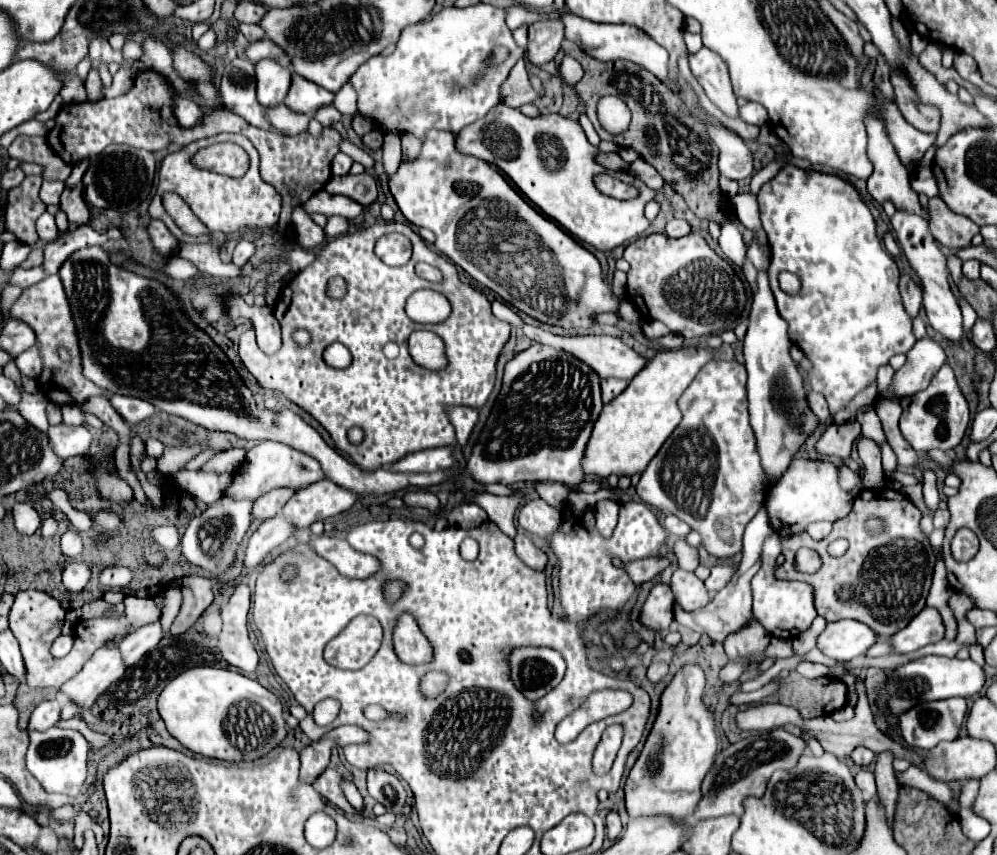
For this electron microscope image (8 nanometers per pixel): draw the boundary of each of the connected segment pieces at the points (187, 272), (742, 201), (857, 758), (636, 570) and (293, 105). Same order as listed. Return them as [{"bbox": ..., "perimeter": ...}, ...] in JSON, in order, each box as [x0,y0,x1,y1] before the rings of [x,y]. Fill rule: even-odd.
[{"bbox":[163,257,199,279],"perimeter":[[[173,257],[163,271],[169,273],[173,279],[191,279],[191,277],[195,277],[199,273],[199,269],[191,261],[187,261],[183,257]]]},{"bbox":[731,193,765,243],"perimeter":[[[741,193],[731,199],[731,209],[737,215],[737,219],[747,227],[747,229],[757,229],[759,231],[759,241],[765,243],[763,231],[759,225],[759,209],[757,209],[757,199],[751,193]]]},{"bbox":[851,747,875,767],"perimeter":[[[857,747],[857,749],[851,753],[851,759],[855,761],[855,765],[867,767],[867,765],[871,765],[871,763],[875,761],[875,753],[869,751],[867,747]]]},{"bbox":[623,557,670,585],"perimeter":[[[649,557],[639,559],[639,561],[631,561],[631,563],[623,565],[623,567],[629,573],[629,577],[633,579],[633,583],[641,585],[641,583],[651,581],[655,575],[659,575],[669,564],[670,561],[666,557]]]},{"bbox":[285,75,335,115],"perimeter":[[[293,75],[289,95],[285,97],[285,105],[303,115],[315,115],[317,109],[325,105],[333,105],[335,95],[331,91],[325,91],[323,87],[317,87],[315,83],[309,83],[307,79],[301,79],[299,75]]]}]

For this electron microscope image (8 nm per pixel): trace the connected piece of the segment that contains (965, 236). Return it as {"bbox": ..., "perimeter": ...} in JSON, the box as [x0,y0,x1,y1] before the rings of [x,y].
{"bbox":[929,197,979,249],"perimeter":[[[939,197],[929,199],[929,217],[933,223],[939,223],[939,243],[949,249],[961,249],[971,243],[971,237],[979,233],[977,223],[965,215],[951,211]]]}

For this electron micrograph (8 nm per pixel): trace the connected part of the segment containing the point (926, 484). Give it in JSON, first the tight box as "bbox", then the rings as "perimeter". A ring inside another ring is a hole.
{"bbox":[923,469,939,513],"perimeter":[[[925,469],[923,471],[923,499],[925,499],[925,505],[931,513],[937,511],[939,507],[939,493],[937,493],[937,487],[935,487],[935,473],[931,469]]]}

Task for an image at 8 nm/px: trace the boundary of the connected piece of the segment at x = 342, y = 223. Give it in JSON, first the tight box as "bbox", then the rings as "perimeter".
{"bbox":[325,217,349,237],"perimeter":[[[327,217],[327,225],[325,225],[325,235],[327,237],[337,237],[341,233],[345,233],[349,229],[349,221],[345,217]]]}

